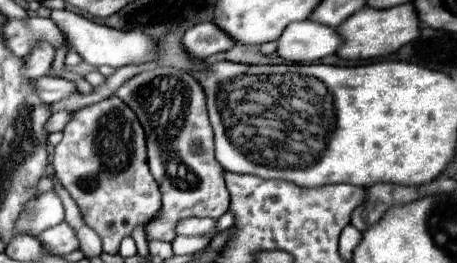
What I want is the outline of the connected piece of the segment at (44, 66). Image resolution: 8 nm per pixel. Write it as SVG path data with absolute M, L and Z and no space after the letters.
M40 42L38 46L34 46L34 50L30 52L30 56L26 56L26 66L24 66L24 74L28 78L42 78L50 74L52 62L54 62L54 48L46 42Z

